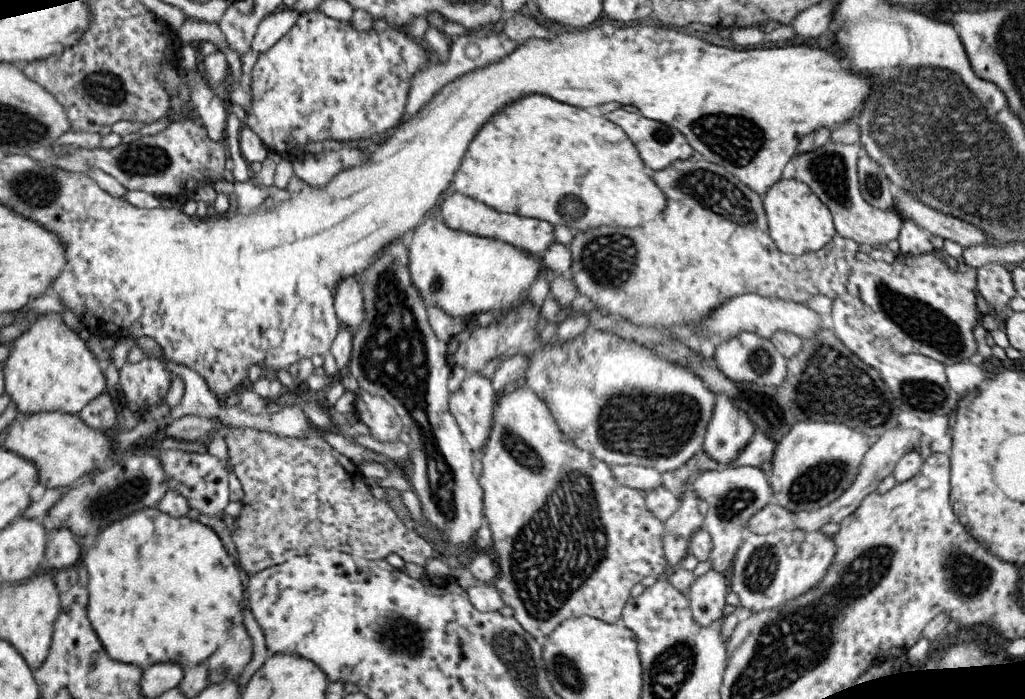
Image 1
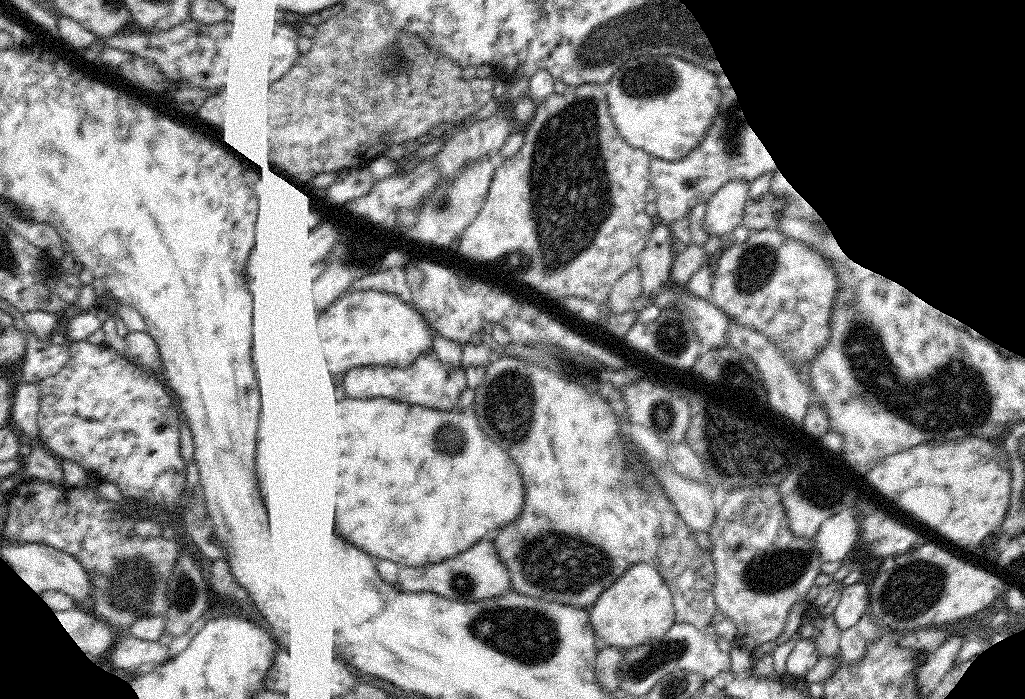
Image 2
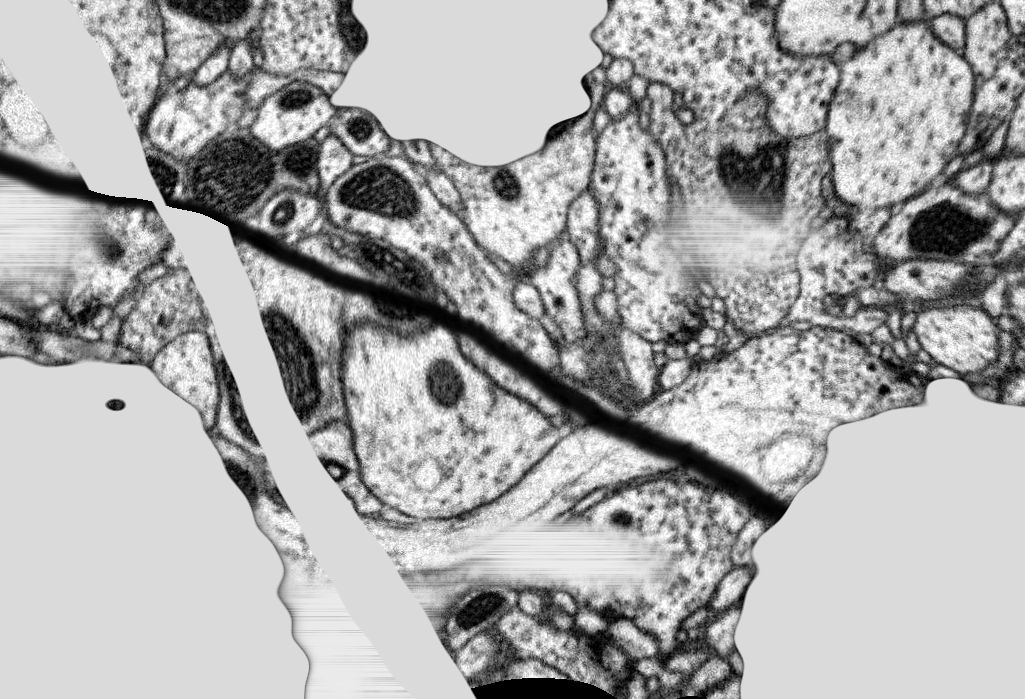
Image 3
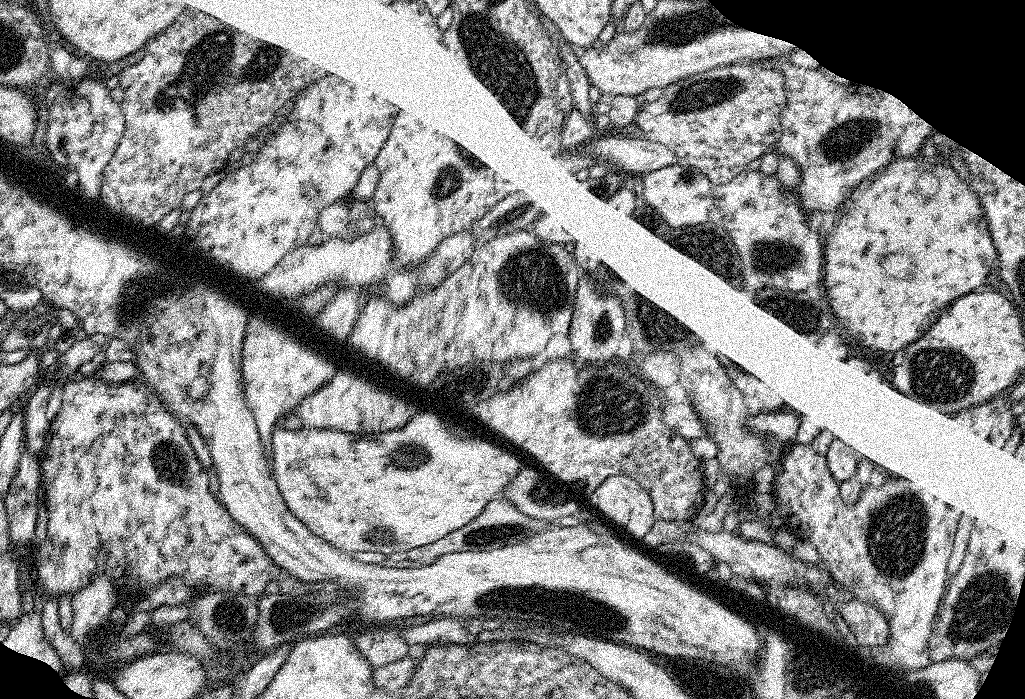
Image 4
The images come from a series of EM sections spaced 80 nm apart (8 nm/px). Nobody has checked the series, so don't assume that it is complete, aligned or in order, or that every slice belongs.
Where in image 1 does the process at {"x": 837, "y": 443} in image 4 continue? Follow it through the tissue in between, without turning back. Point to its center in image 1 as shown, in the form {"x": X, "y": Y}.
{"x": 1024, "y": 332}

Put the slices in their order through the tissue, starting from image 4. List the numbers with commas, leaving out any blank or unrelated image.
4, 3, 2, 1

